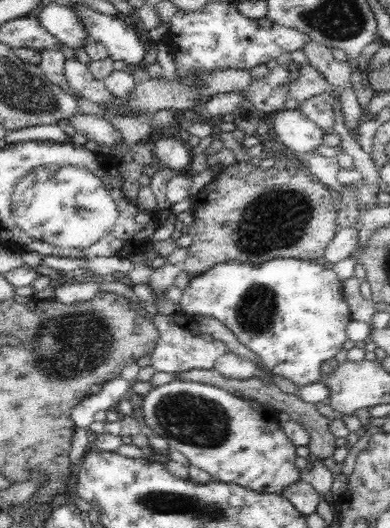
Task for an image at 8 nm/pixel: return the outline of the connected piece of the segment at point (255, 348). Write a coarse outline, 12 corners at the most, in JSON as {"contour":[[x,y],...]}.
{"contour":[[314,260],[190,278],[183,314],[225,324],[266,368],[319,382],[352,320]]}

